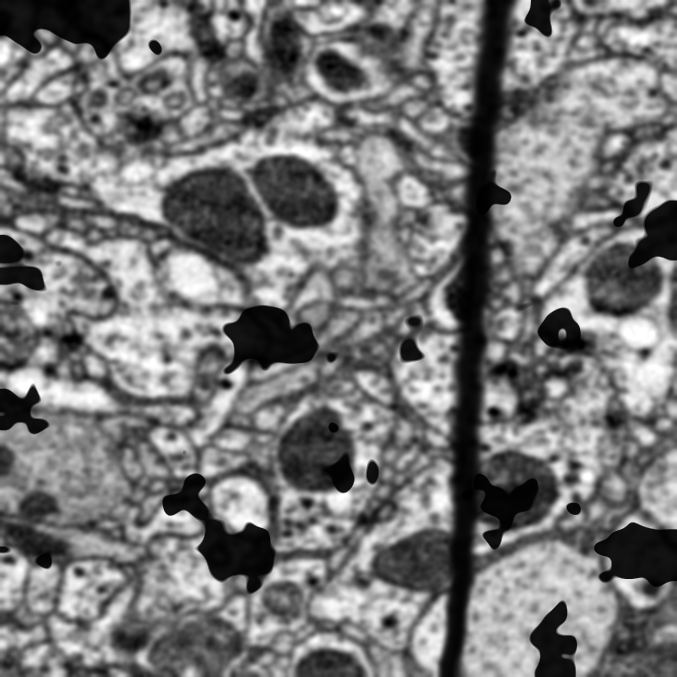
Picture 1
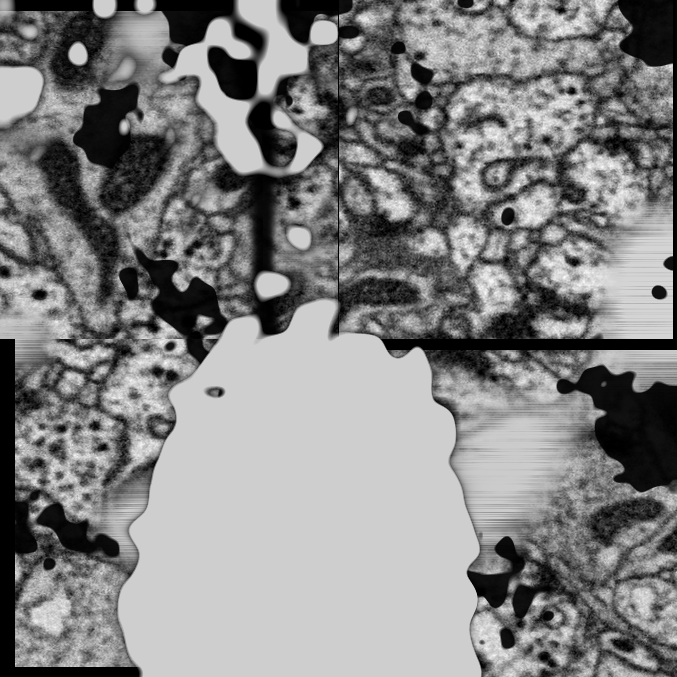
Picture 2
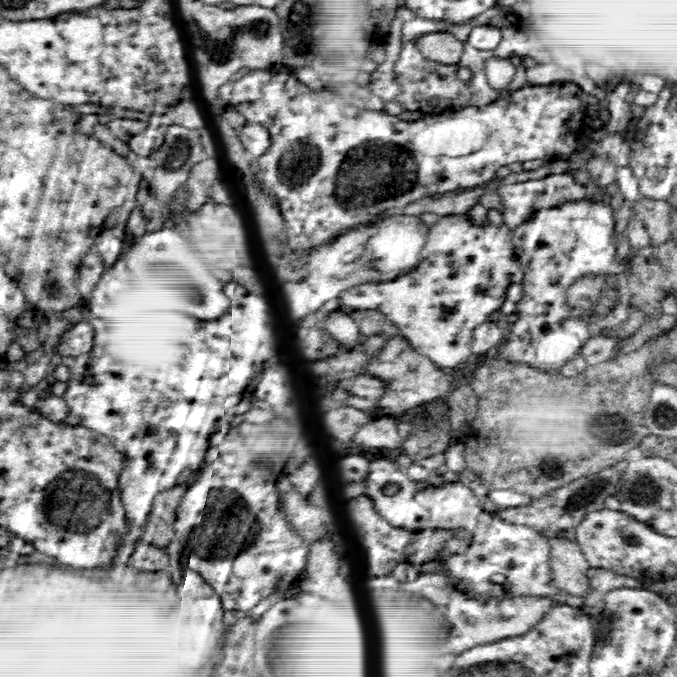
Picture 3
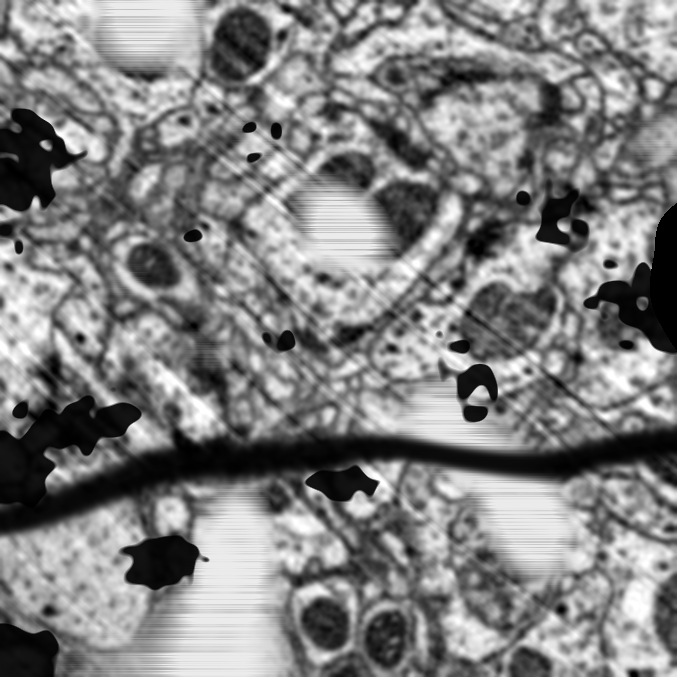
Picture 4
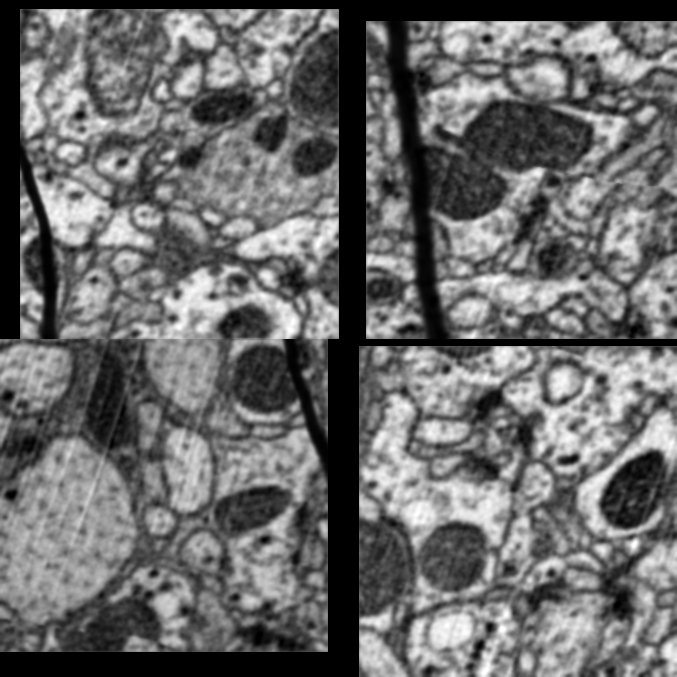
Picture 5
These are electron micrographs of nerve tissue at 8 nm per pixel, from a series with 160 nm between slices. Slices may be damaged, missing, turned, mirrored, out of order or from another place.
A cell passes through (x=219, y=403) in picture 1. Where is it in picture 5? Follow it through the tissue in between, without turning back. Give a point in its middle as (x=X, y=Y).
(x=121, y=232)

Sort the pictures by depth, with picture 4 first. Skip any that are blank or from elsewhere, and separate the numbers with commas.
4, 5, 1, 3, 2

